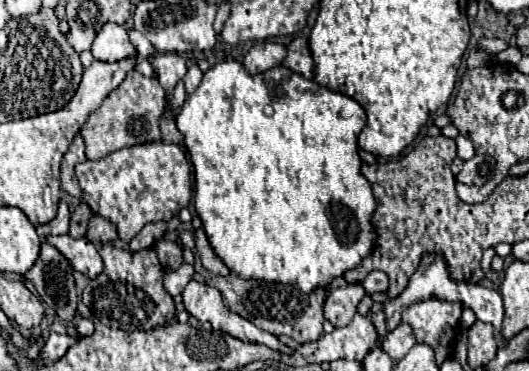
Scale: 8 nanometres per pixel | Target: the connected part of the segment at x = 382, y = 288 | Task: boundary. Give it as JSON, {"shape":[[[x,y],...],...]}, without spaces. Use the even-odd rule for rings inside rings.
{"shape":[[[374,270],[370,272],[364,282],[362,282],[366,294],[374,294],[374,292],[386,292],[388,290],[388,276],[386,272],[380,272],[380,270]]]}

